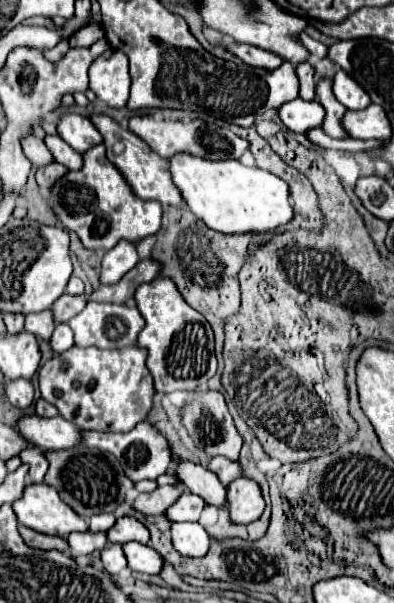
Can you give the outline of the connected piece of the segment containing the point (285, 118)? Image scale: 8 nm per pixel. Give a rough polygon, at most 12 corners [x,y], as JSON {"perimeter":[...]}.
{"perimeter":[[298,97],[280,107],[290,131],[322,127],[324,107]]}

